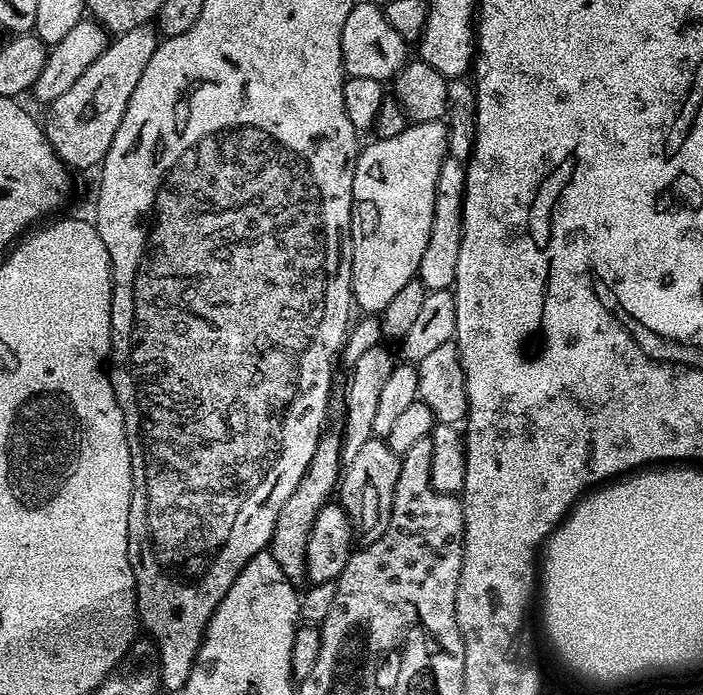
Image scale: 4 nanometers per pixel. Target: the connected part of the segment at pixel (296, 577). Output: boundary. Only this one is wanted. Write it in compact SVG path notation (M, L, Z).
M325 431L321 436L318 446L314 450L314 458L310 458L310 466L298 482L294 494L286 498L286 506L278 514L278 522L274 526L270 551L274 562L282 566L282 574L294 582L303 581L306 576L306 558L308 557L308 543L310 542L310 530L314 526L314 518L318 518L318 510L322 510L325 504L333 499L337 491L342 475L342 461L340 450L342 436L339 431Z

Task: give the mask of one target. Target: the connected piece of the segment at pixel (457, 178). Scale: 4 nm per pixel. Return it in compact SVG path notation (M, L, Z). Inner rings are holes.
M452 155L444 157L442 170L438 170L438 186L434 194L434 226L430 226L430 242L422 253L422 262L416 271L422 286L428 292L447 292L456 283L458 246L462 244L462 206L466 176L465 161Z

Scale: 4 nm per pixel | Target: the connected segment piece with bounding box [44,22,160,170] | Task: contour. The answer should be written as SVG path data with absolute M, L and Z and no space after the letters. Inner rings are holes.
M150 22L119 33L104 52L88 64L78 81L49 105L44 129L47 140L64 164L76 170L97 167L103 161L124 117L130 95L138 86L159 41L157 27Z

